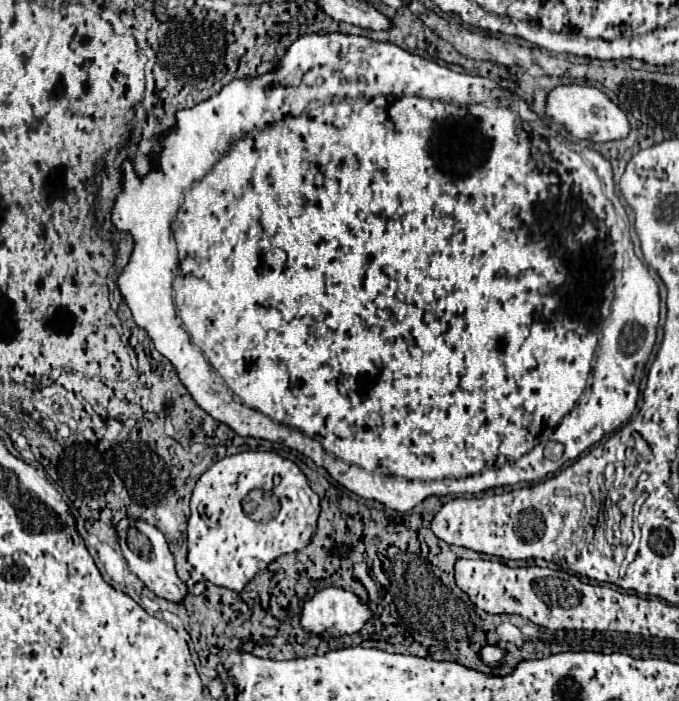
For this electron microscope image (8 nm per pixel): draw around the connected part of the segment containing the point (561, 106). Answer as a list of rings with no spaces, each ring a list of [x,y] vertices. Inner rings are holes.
[[[569,84],[569,86],[557,86],[551,90],[549,100],[547,100],[547,114],[563,124],[575,138],[591,140],[591,142],[609,142],[613,140],[623,140],[631,132],[629,120],[623,114],[623,110],[609,100],[605,92],[593,86],[579,86],[579,84]]]

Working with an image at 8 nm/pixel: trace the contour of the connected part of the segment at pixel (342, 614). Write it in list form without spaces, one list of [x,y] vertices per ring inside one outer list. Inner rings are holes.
[[[330,587],[319,590],[303,604],[299,624],[303,630],[317,636],[327,630],[357,634],[371,618],[373,612],[369,604],[365,604],[357,594]]]

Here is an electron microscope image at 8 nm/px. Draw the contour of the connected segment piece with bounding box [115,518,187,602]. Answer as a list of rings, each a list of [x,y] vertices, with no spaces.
[[[133,518],[119,520],[115,530],[119,536],[119,546],[123,550],[123,556],[129,564],[129,570],[157,596],[171,600],[171,602],[181,602],[187,594],[187,588],[175,574],[175,560],[173,560],[173,554],[169,552],[163,532],[143,520],[133,520]]]

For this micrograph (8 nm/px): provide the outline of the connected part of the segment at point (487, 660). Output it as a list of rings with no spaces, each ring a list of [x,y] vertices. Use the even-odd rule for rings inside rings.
[[[487,644],[487,646],[483,646],[483,648],[479,650],[481,662],[483,662],[485,666],[489,666],[489,668],[499,668],[499,666],[503,664],[503,658],[505,658],[505,656],[507,656],[507,650],[499,648],[497,644]]]

